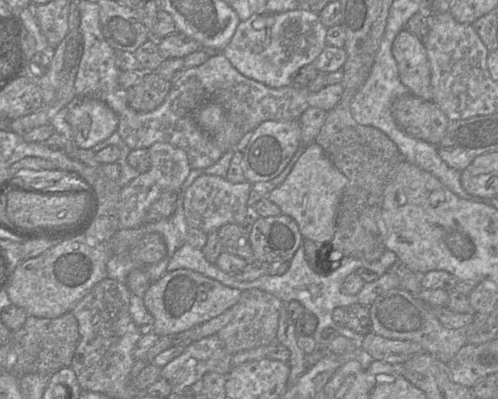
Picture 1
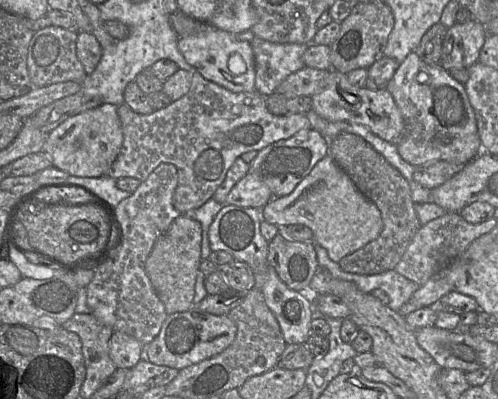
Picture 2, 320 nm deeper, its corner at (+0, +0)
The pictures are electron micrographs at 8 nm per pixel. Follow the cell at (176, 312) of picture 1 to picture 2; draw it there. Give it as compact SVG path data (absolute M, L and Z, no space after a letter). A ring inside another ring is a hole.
M194 306L188 311L167 315L159 334L145 346L148 361L181 370L221 353L231 345L236 333L237 326L228 315L213 315Z

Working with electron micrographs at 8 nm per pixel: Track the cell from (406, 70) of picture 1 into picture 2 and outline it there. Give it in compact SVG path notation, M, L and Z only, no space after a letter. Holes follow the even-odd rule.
M416 51L400 63L386 88L393 96L404 119L404 135L397 149L414 167L444 160L466 165L482 152L474 109L465 87L441 64L425 63Z

